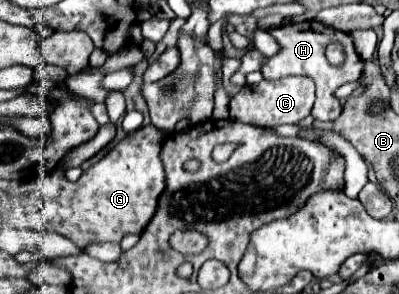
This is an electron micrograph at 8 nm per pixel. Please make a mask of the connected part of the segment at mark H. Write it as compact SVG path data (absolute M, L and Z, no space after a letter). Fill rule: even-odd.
M308 20L308 22L300 22L300 24L286 24L286 26L280 26L280 28L272 28L268 30L282 46L282 52L268 58L268 62L264 64L262 68L262 74L266 80L278 80L278 78L284 78L284 76L310 76L316 84L316 106L314 106L314 118L316 120L334 120L340 116L342 112L342 104L340 100L334 96L334 92L346 84L346 82L354 82L362 76L364 72L364 60L360 58L360 54L356 52L356 46L352 48L348 44L348 38L352 38L348 32L342 32L342 30L336 30L336 28L330 28L318 20ZM330 42L346 42L344 44L344 50L346 50L346 62L344 66L340 68L334 68L328 64L326 56L324 56L324 50L326 50L326 44Z

